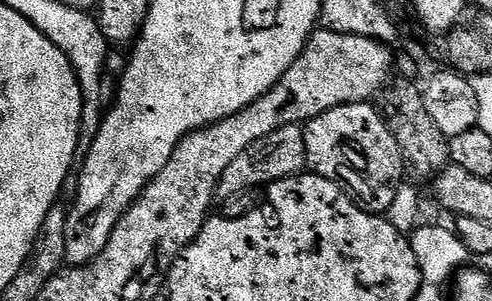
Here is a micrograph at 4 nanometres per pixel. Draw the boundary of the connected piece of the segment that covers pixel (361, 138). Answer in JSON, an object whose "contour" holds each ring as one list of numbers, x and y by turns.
{"contour":[[365,102,348,104,335,110,329,110,326,114,321,114,318,118,312,118,305,123,306,161,313,173,332,180,342,187,363,210,382,216,392,208,396,192,404,182,402,173,407,173,408,166,402,157,402,149,396,136,392,136,387,119,383,115,381,118,372,107,373,105]]}

